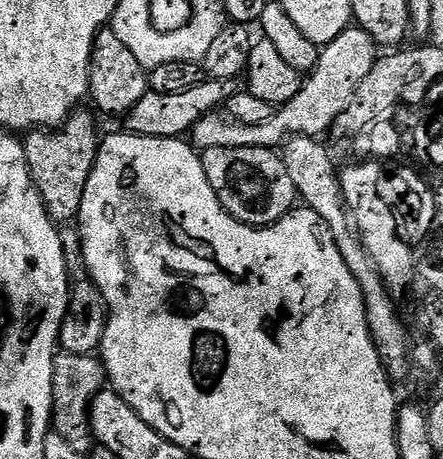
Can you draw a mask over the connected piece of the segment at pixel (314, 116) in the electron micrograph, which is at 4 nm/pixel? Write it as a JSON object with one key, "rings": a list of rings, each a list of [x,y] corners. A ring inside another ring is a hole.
{"rings":[[[351,27],[345,29],[332,43],[328,43],[321,50],[318,65],[303,80],[301,89],[298,90],[288,103],[277,106],[271,117],[249,125],[246,121],[237,121],[234,117],[225,117],[225,112],[215,111],[204,115],[200,123],[196,123],[192,130],[192,141],[199,150],[212,147],[260,147],[261,149],[277,150],[285,146],[291,137],[316,137],[321,138],[322,133],[330,133],[334,128],[336,119],[358,96],[360,83],[379,60],[380,49],[375,45],[374,38],[363,29]]]}

